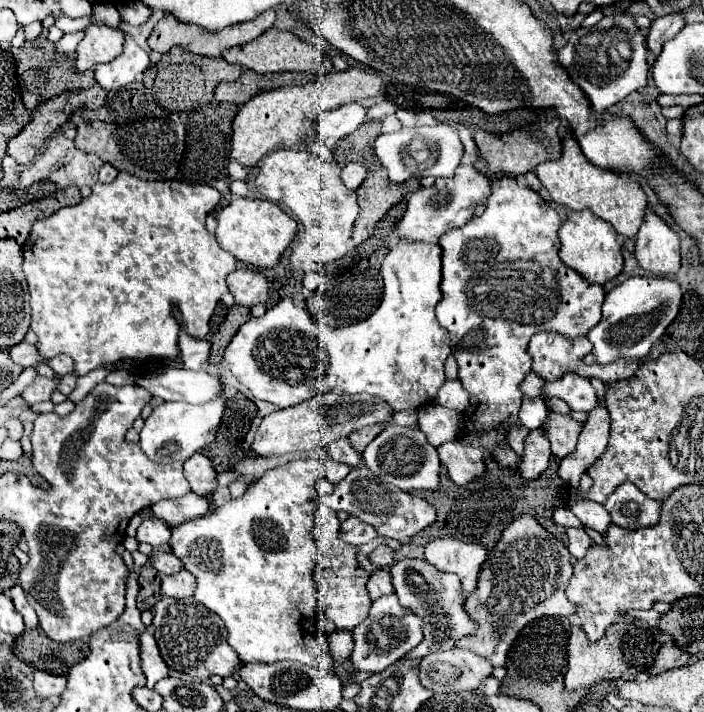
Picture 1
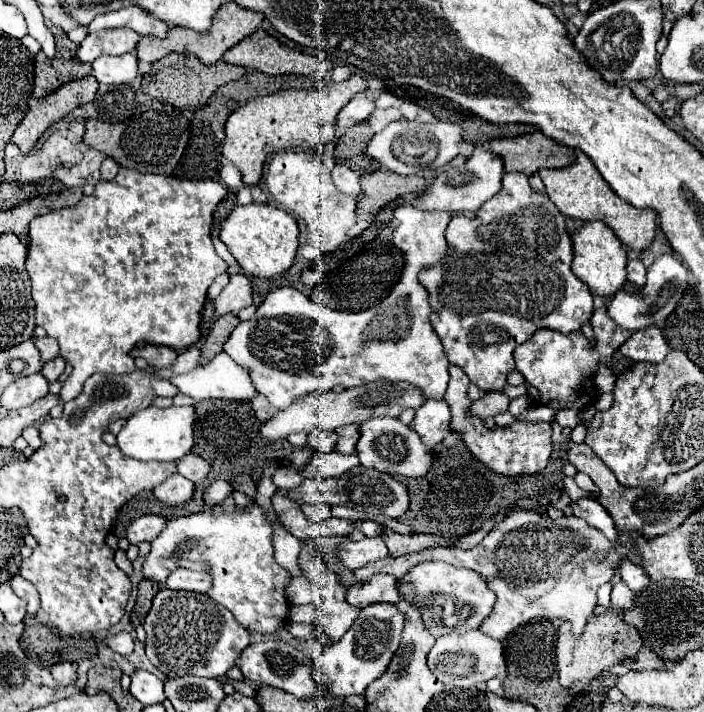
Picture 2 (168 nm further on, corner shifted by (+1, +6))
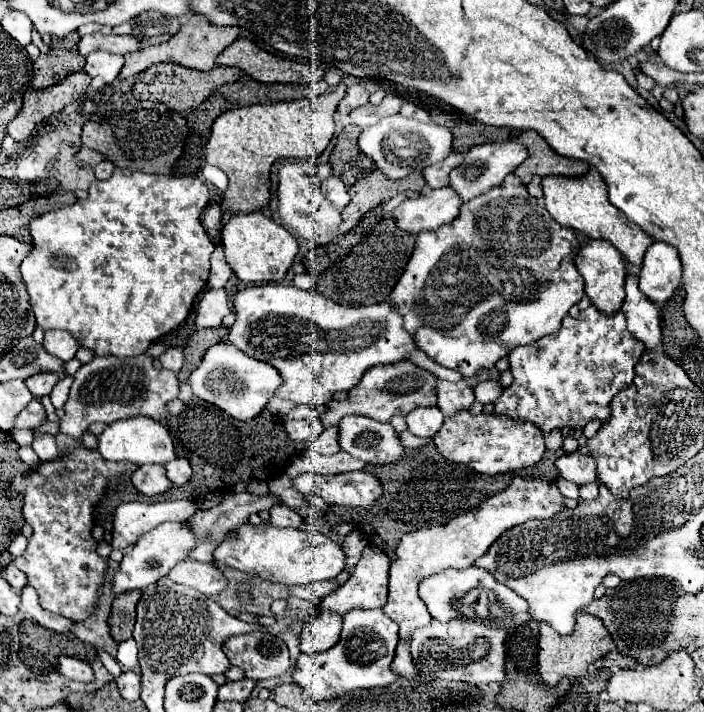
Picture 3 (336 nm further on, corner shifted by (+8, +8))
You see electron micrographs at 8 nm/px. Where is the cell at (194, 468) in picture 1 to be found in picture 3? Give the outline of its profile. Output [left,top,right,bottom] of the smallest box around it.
[166,458,192,486]

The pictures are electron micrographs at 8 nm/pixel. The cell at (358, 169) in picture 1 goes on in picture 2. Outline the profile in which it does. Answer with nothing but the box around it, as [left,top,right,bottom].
[333,164,359,196]

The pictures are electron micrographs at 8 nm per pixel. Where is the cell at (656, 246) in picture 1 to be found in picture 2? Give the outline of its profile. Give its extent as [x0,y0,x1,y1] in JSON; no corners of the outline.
[627,260,647,290]

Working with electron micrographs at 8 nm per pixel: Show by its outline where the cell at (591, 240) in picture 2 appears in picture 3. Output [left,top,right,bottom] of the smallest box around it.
[574,240,626,312]

